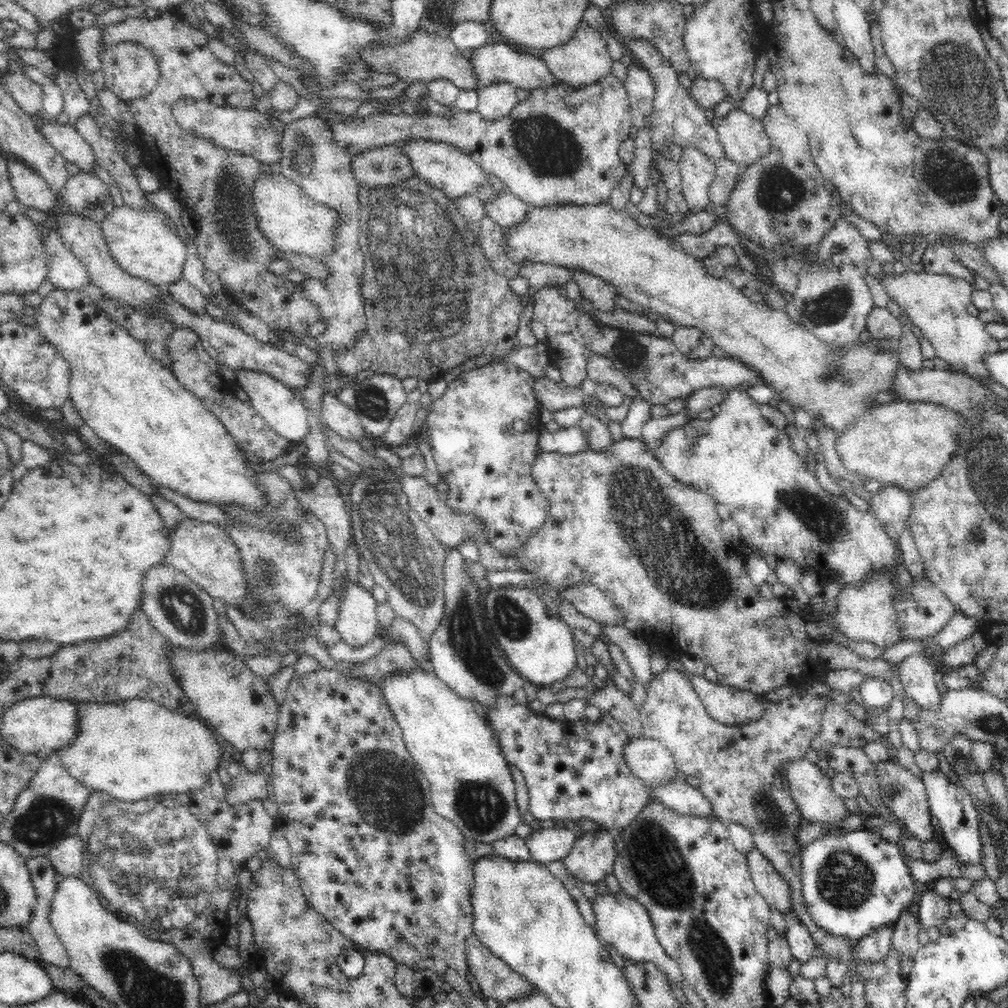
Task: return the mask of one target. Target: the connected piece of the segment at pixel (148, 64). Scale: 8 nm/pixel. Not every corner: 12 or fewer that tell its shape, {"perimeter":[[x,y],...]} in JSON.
{"perimeter":[[139,43],[101,46],[105,86],[124,102],[151,94],[158,62]]}

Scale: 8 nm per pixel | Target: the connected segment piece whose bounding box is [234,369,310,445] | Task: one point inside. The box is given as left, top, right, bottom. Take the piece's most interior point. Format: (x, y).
(277, 403)

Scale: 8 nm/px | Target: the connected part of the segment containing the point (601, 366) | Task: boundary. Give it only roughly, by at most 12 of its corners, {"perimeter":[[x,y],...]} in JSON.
{"perimeter":[[593,354],[587,358],[587,378],[637,398],[633,384],[612,361]]}

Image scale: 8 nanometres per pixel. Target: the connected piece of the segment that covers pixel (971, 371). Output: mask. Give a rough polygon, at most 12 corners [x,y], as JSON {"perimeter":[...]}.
{"perimeter":[[904,271],[880,283],[935,356],[970,377],[994,377],[1001,352],[968,314],[972,282]]}

